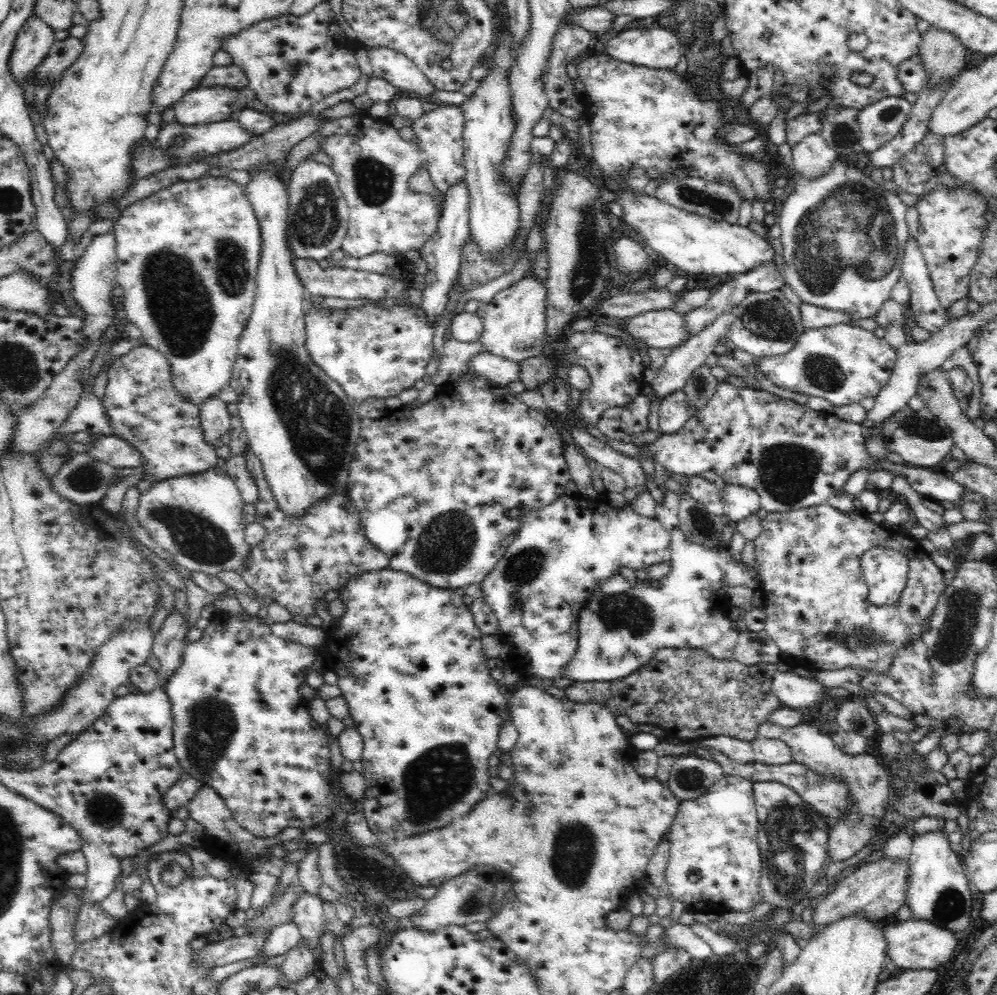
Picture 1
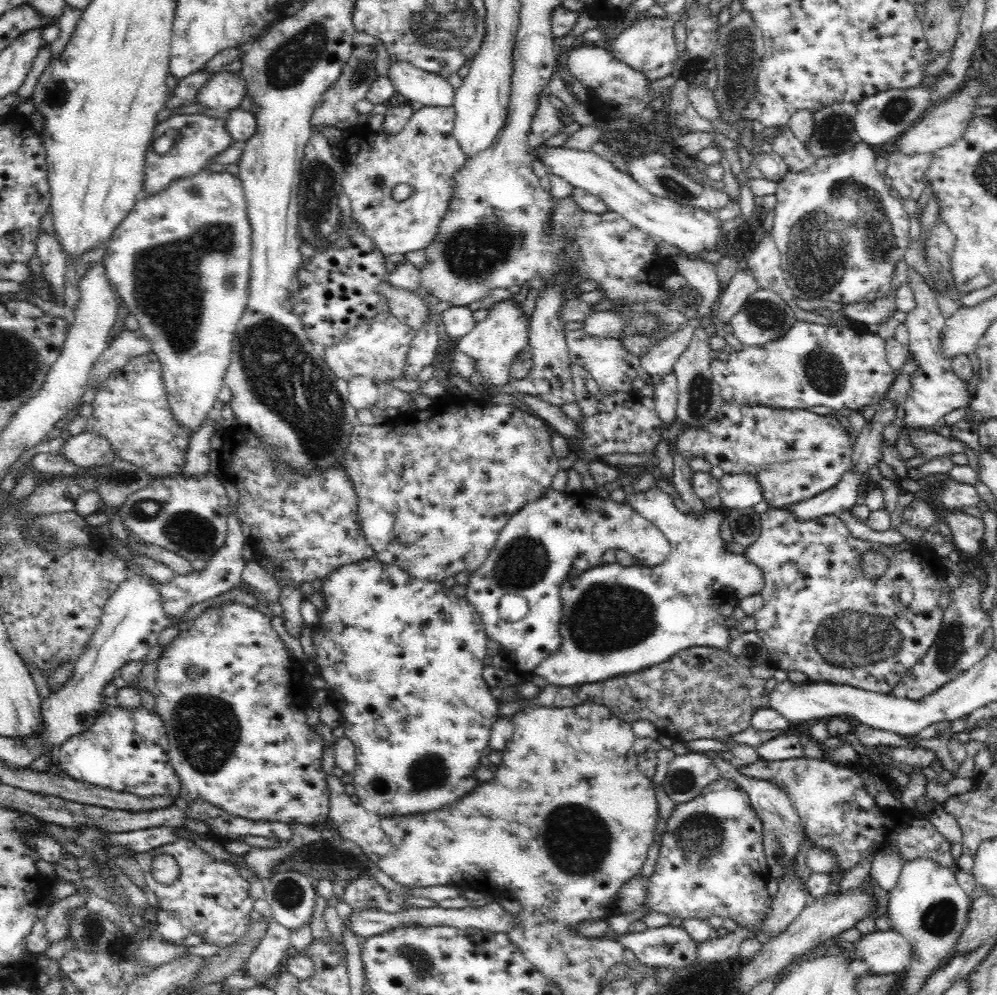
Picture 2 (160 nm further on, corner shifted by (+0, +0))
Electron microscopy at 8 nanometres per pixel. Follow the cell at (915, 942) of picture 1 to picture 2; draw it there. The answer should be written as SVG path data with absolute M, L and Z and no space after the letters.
M874 931L852 943L854 960L864 962L873 975L899 974L912 958L910 941L894 931Z

